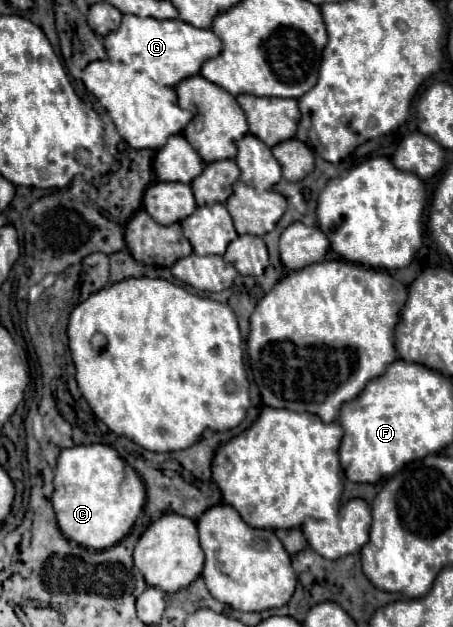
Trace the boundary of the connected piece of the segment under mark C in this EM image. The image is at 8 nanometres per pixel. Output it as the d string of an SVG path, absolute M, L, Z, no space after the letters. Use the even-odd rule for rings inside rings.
M75 445L59 455L51 503L63 535L87 549L99 551L119 543L129 533L145 505L145 485L113 447Z

